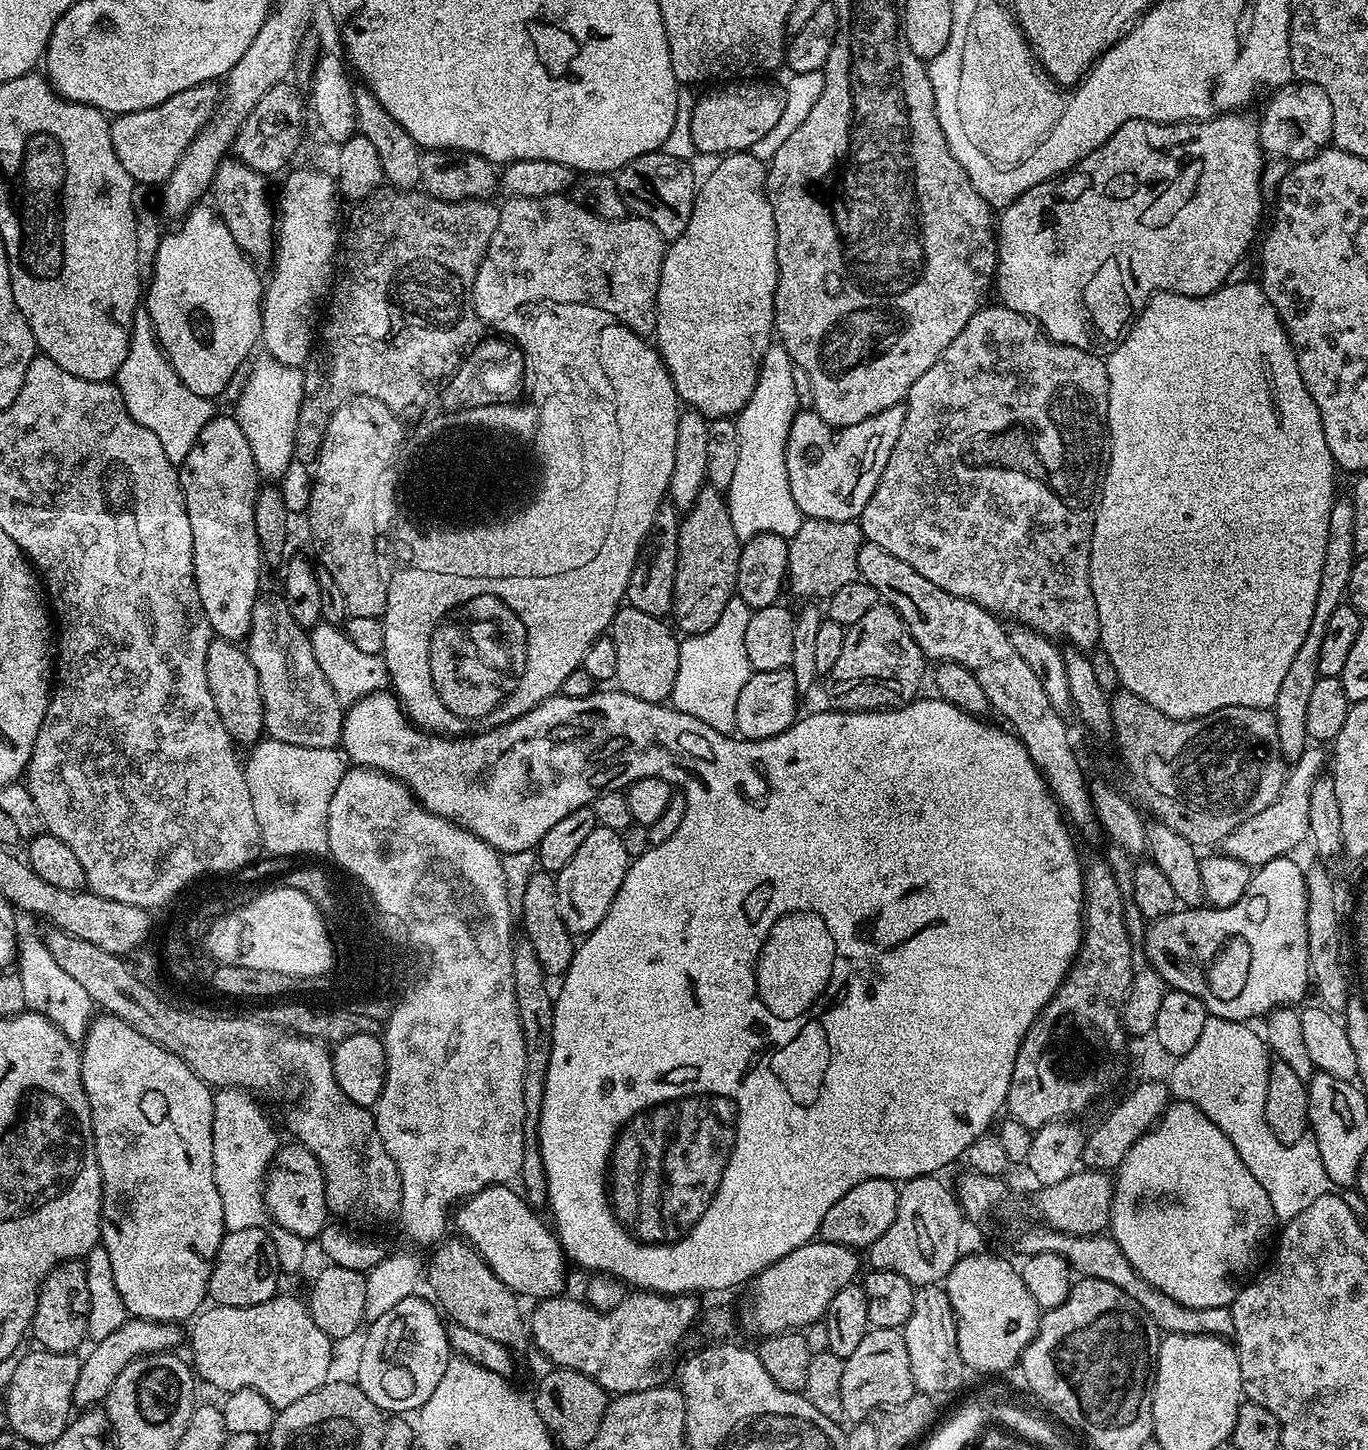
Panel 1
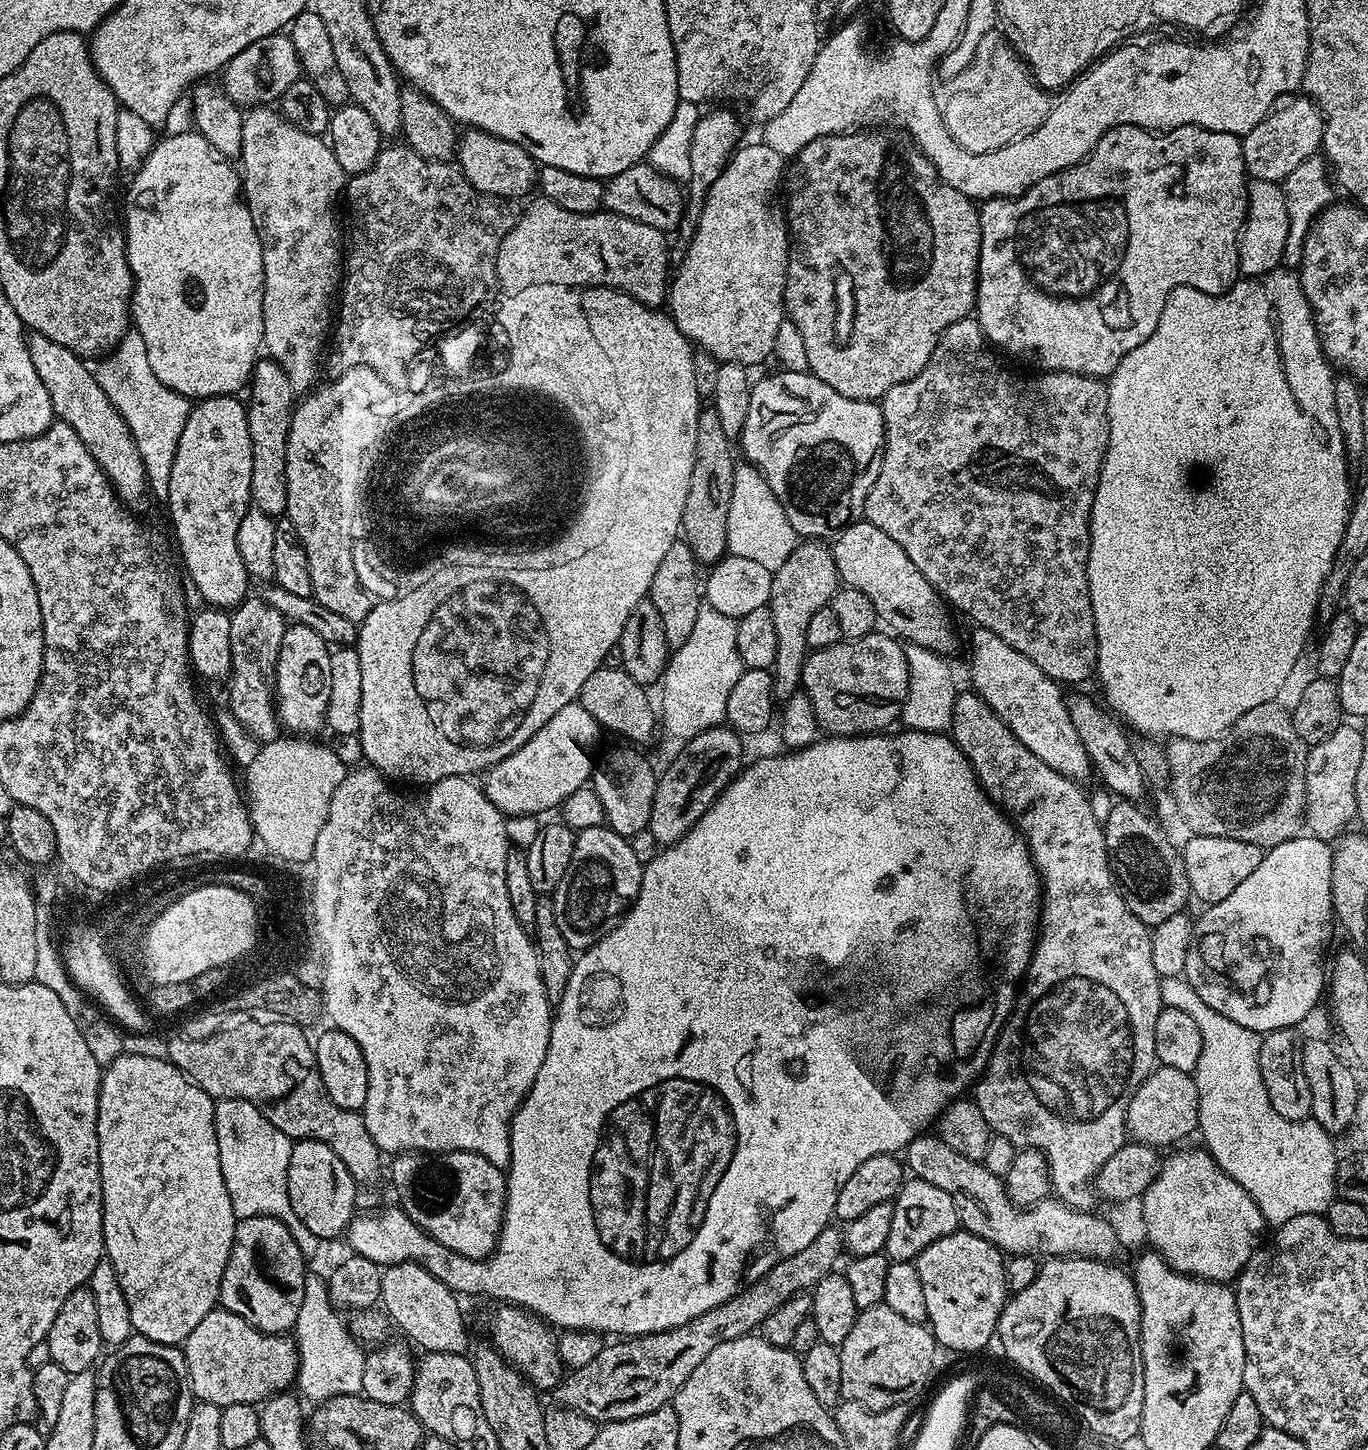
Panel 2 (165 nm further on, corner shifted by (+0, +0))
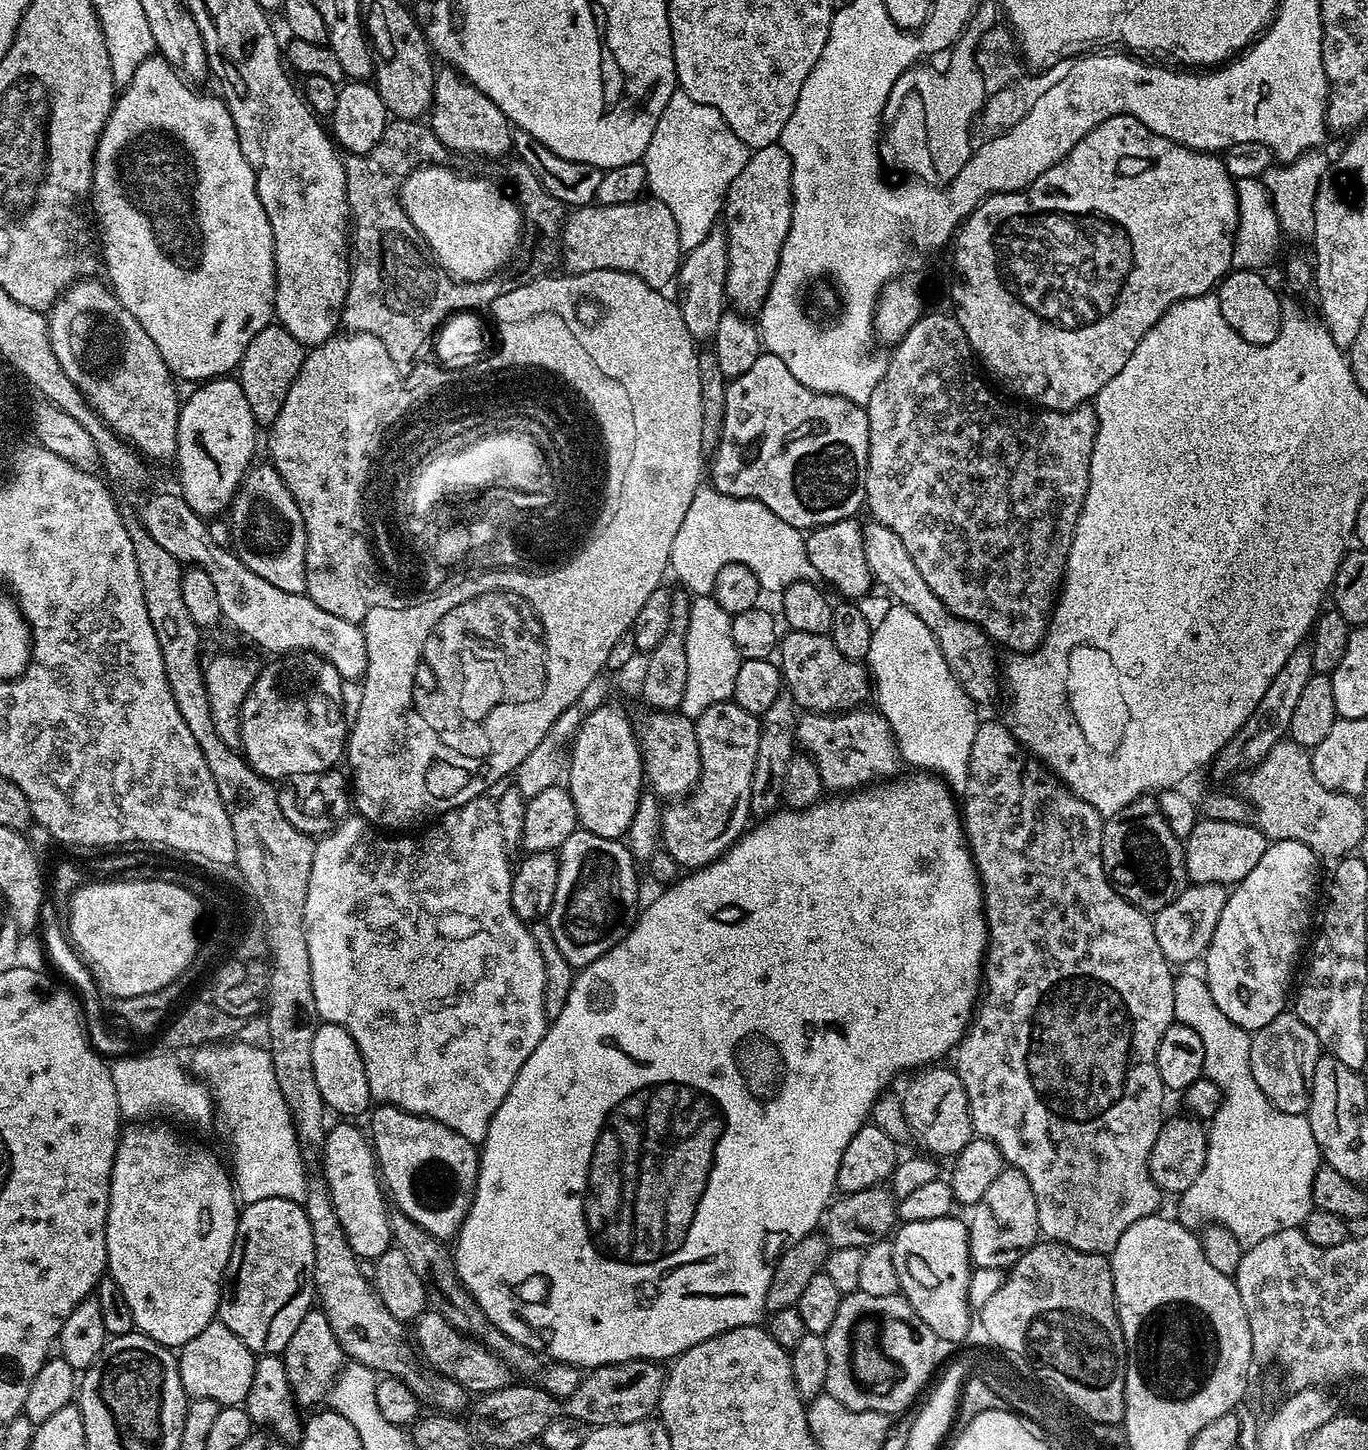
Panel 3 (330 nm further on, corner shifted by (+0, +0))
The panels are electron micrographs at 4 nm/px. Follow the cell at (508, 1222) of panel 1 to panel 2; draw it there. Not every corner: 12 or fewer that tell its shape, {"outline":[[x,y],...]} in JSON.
{"outline":[[402,1152],[399,1207],[468,1260],[496,1250],[508,1181],[482,1154]]}

